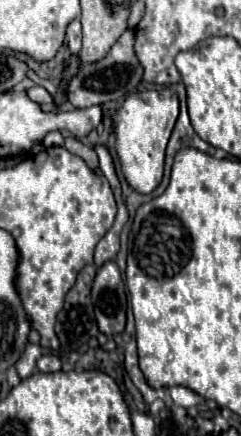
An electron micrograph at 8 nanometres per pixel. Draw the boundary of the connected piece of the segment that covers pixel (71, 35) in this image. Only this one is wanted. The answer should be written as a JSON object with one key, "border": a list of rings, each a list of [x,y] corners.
{"border":[[[74,19],[68,29],[66,29],[66,41],[72,53],[78,53],[82,47],[82,27],[80,27],[80,19]]]}

